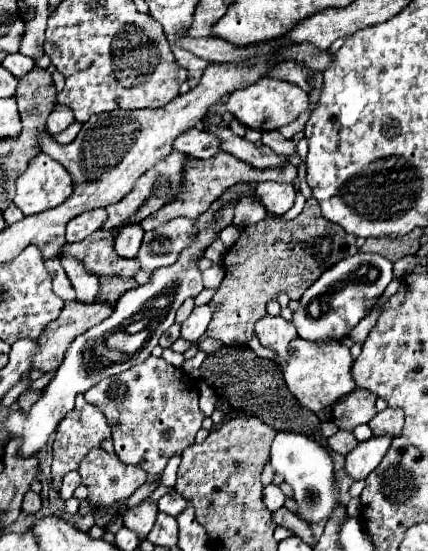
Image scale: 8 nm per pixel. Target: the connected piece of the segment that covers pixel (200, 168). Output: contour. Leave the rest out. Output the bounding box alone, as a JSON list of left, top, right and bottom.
[141,152,297,230]

